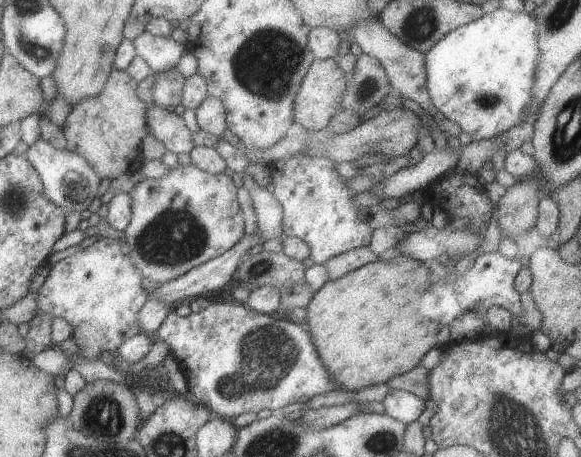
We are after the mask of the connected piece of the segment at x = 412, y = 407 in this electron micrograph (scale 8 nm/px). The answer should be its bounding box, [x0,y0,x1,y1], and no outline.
[380,389,425,426]

